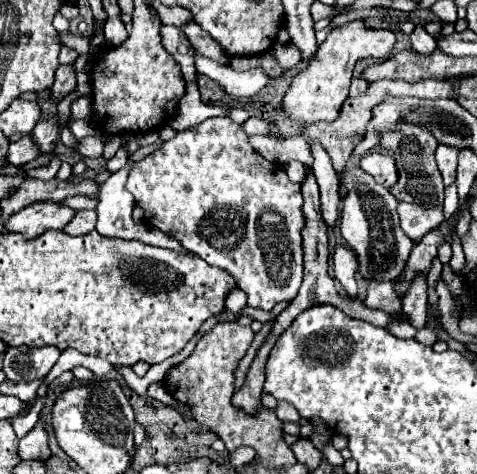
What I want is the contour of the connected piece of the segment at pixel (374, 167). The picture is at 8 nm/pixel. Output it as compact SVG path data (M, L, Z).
M368 153L360 159L360 167L370 173L378 183L382 183L386 189L392 189L396 185L396 163L390 155L384 153Z

